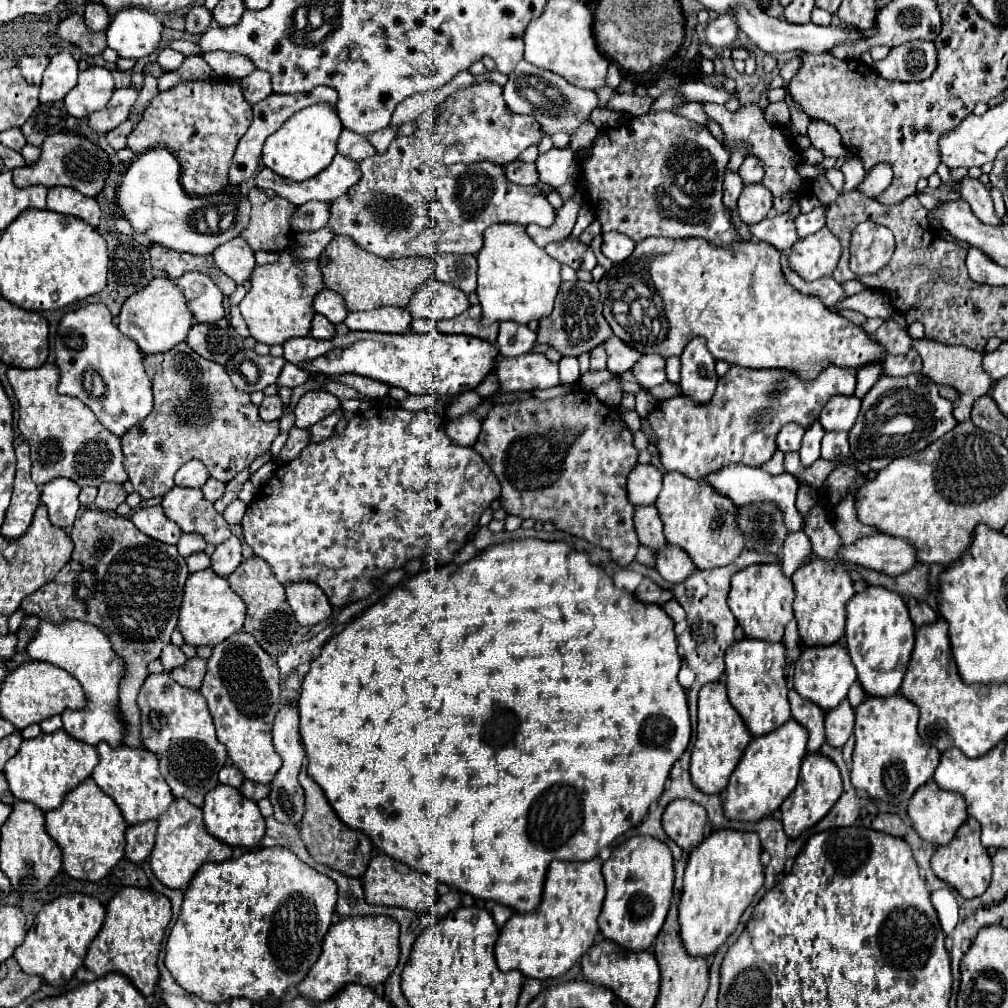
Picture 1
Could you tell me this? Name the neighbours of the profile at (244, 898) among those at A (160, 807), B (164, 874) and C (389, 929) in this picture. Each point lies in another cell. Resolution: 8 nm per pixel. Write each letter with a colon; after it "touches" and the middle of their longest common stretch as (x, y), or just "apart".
A: apart
B: touches (206, 863)
C: touches (318, 956)

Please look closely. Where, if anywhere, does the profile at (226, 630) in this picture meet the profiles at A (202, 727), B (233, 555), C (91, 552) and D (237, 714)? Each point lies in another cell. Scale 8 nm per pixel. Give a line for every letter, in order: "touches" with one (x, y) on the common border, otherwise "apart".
A: apart
B: touches (216, 572)
C: touches (181, 599)
D: touches (227, 639)

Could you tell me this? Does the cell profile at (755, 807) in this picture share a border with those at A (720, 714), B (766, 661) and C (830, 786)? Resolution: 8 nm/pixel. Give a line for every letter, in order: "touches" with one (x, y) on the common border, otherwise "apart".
A: touches (736, 766)
B: touches (773, 729)
C: touches (796, 782)

